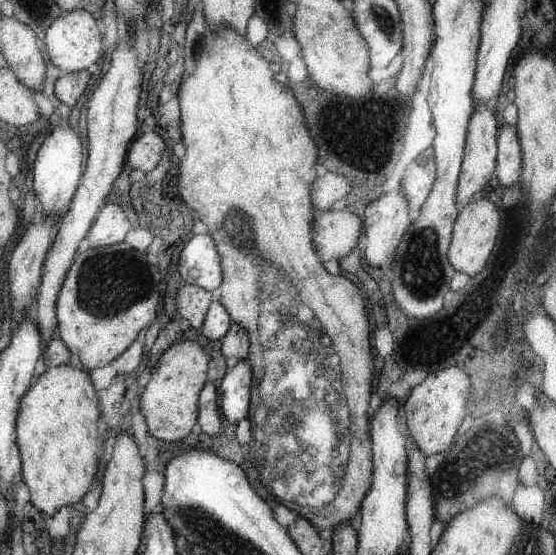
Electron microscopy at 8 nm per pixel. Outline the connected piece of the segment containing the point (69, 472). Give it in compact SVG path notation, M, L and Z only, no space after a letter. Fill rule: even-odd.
M53 337L44 345L44 363L47 370L29 388L21 401L20 418L17 421L18 444L23 458L23 480L29 488L32 505L52 517L63 504L77 504L87 494L97 472L97 422L101 418L99 400L95 396L89 372L69 365L71 357L67 345Z

